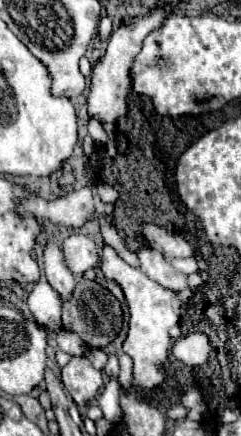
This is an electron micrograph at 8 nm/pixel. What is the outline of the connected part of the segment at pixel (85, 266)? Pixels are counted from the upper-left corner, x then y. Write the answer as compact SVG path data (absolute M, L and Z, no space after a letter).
M70 234L62 244L62 252L72 274L82 274L98 264L98 248L84 234Z

